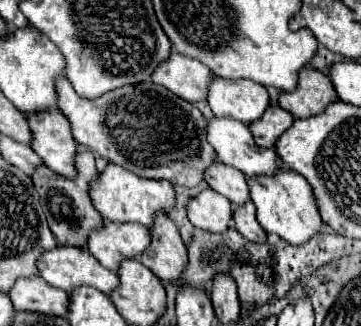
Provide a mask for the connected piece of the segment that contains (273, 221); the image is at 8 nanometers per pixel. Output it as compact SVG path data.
M281 168L277 170L277 174L273 174L273 178L249 178L247 176L247 182L249 182L251 202L257 208L257 220L267 232L277 234L279 238L295 246L307 242L311 236L319 232L323 222L317 212L313 190L307 184L307 180L301 178L301 174Z

